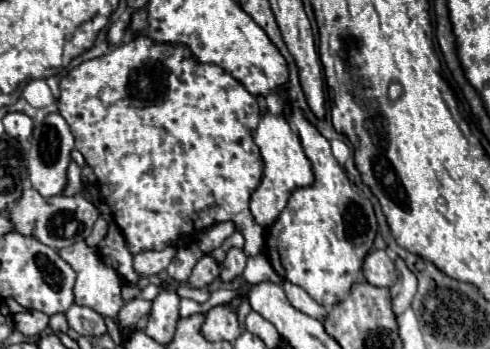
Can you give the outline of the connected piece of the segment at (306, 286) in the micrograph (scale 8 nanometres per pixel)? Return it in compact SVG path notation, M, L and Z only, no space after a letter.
M291 110L291 122L299 132L303 150L313 164L315 182L291 194L283 214L265 232L267 258L275 272L301 286L317 304L333 308L343 302L357 282L363 258L373 246L377 234L377 218L369 200L361 200L349 184L347 174L331 154L329 140L325 140L315 126L311 126L301 110Z

